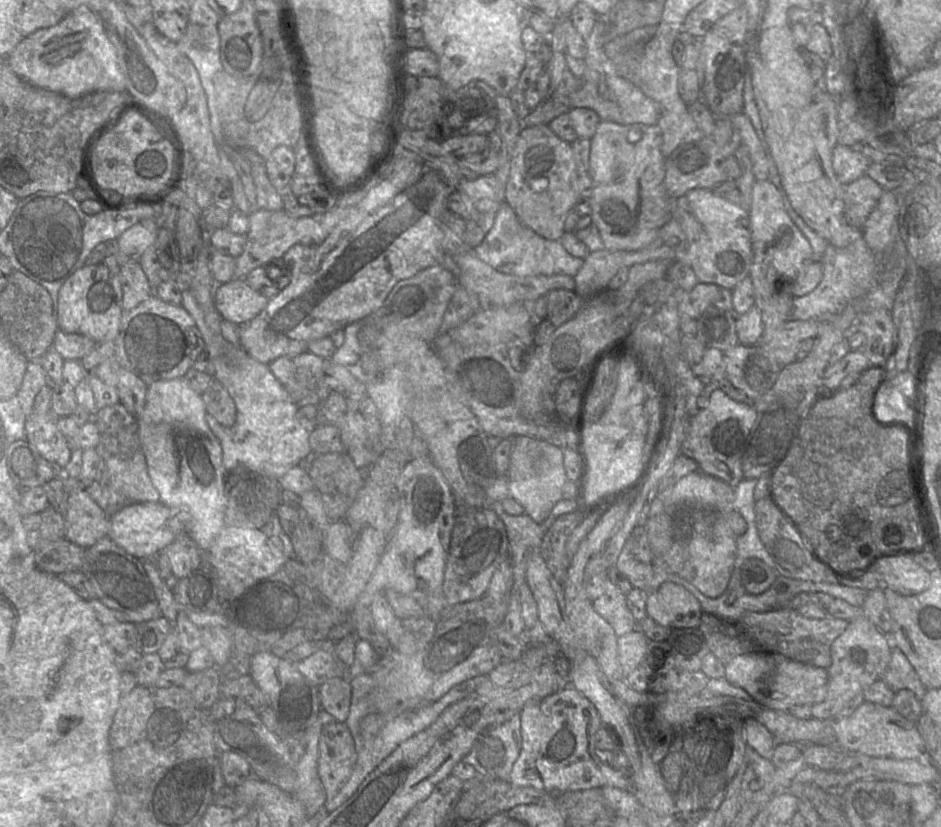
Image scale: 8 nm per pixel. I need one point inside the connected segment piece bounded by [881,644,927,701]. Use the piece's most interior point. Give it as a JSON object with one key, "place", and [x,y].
{"place":[899,673]}

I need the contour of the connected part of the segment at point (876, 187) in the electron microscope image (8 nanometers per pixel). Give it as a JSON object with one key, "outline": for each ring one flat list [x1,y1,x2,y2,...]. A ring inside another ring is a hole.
{"outline":[[871,178,845,186,845,205,855,230,863,230,873,210,880,202,884,189]]}

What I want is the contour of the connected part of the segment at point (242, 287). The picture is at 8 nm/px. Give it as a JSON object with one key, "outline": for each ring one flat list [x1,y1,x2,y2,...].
{"outline":[[246,277,219,281,216,307,222,316,238,323,253,319,265,307,269,298,255,288]]}

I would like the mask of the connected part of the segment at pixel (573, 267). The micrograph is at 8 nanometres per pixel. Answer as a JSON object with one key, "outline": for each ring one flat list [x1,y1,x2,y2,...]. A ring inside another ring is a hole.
{"outline":[[507,204,497,218,485,240,470,252,478,255,490,265,504,273,524,276,571,274,576,276,584,265,584,260,572,254,562,240,549,240,529,227,524,220],[517,229,516,239,508,239,508,230]]}

